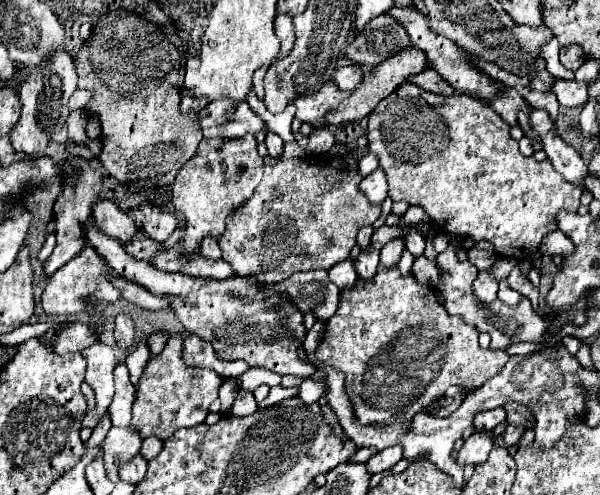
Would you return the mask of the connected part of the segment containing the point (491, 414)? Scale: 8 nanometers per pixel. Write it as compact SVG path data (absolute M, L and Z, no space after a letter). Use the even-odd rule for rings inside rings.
M504 408L480 412L480 414L476 414L474 428L476 428L476 430L494 430L494 428L496 428L500 422L504 422L504 420L506 420L506 410L504 410Z

